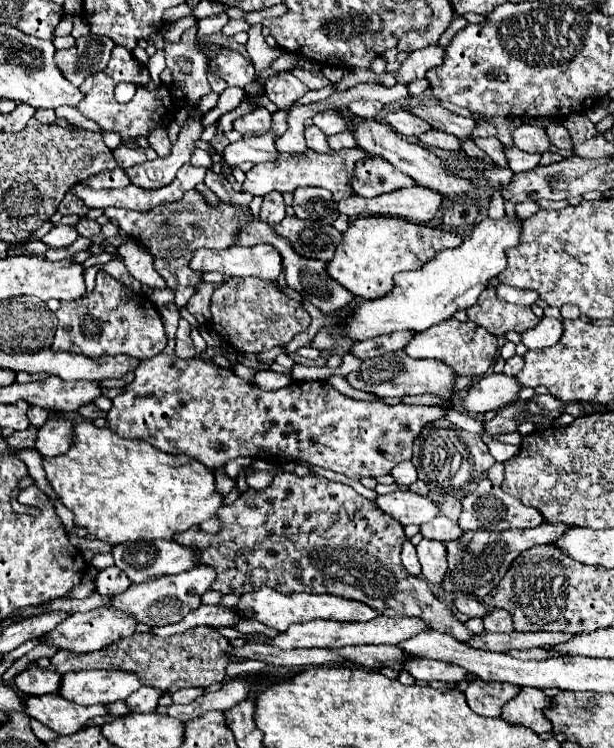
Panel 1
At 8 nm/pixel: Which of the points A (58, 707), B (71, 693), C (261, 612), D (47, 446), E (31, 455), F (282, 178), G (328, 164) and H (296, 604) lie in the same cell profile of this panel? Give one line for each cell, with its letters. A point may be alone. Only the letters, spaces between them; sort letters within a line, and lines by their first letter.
A
B
C H
D
E
F G

